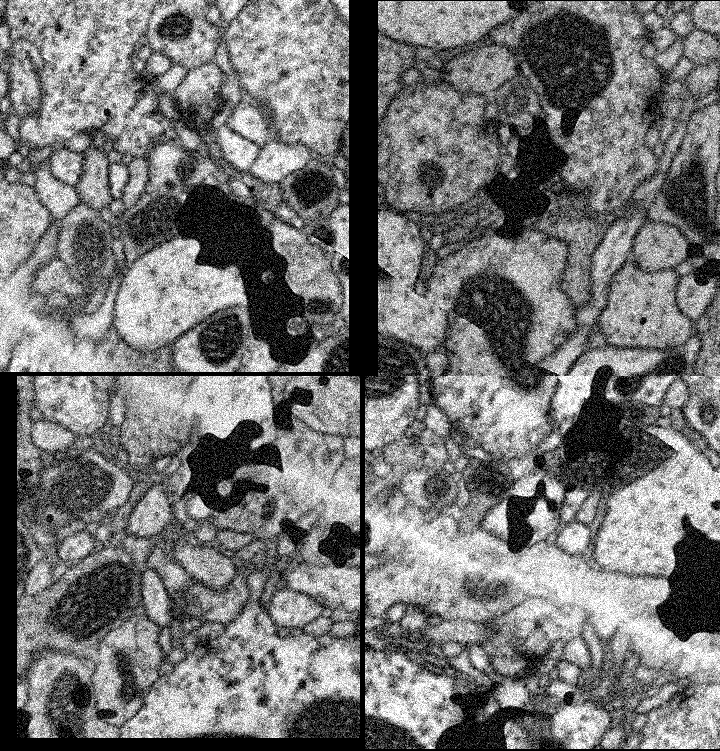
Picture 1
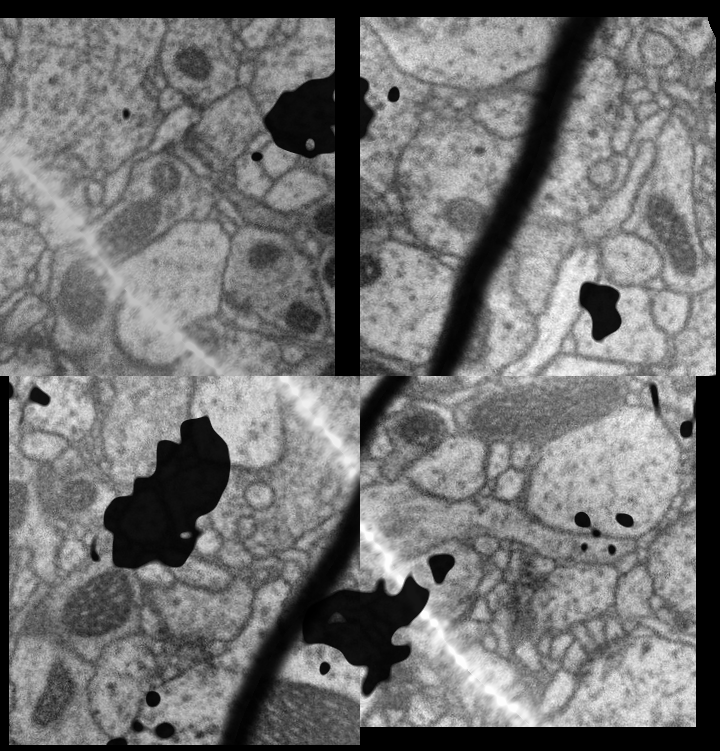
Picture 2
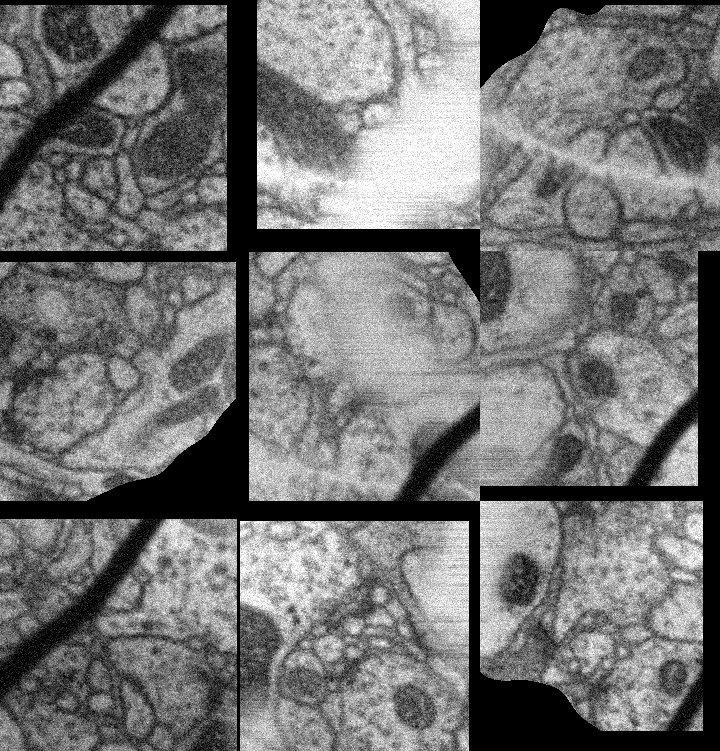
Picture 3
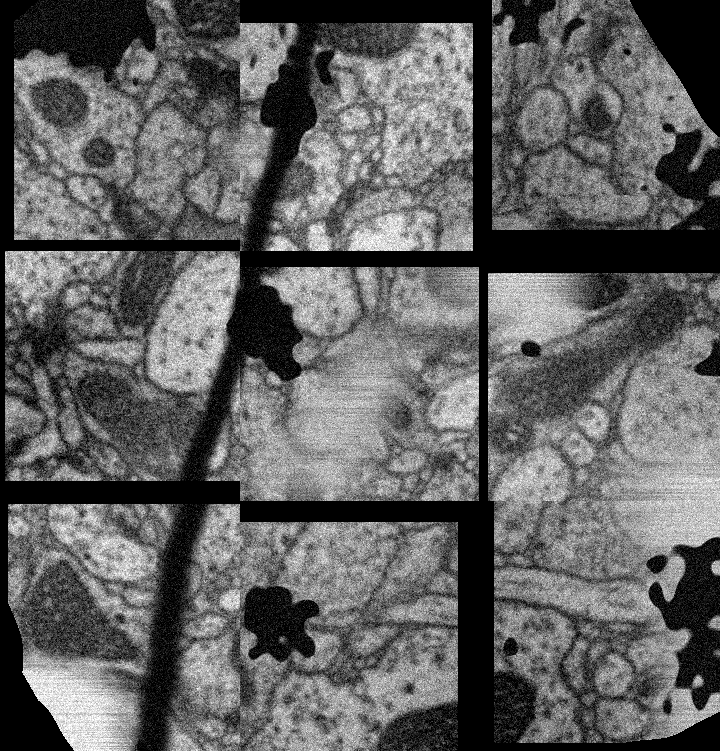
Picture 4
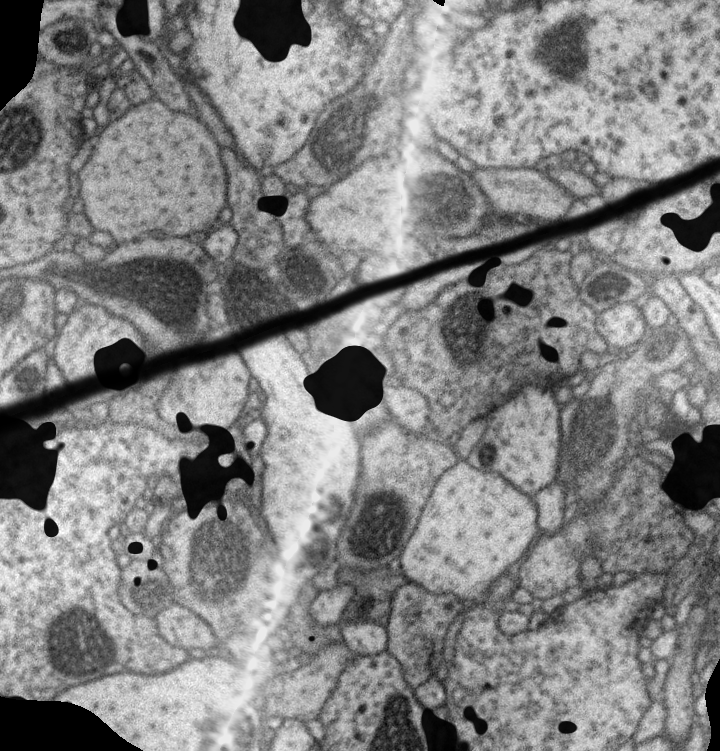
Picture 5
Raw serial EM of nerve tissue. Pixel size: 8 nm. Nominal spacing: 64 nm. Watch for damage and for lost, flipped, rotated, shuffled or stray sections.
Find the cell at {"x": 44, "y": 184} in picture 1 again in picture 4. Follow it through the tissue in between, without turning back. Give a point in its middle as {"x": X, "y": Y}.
{"x": 119, "y": 351}

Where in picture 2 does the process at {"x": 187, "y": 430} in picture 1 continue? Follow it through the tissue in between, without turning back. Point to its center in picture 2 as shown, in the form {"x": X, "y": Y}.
{"x": 152, "y": 376}

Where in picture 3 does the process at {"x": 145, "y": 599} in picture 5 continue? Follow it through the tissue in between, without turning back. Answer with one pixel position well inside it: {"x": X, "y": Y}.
{"x": 303, "y": 679}

